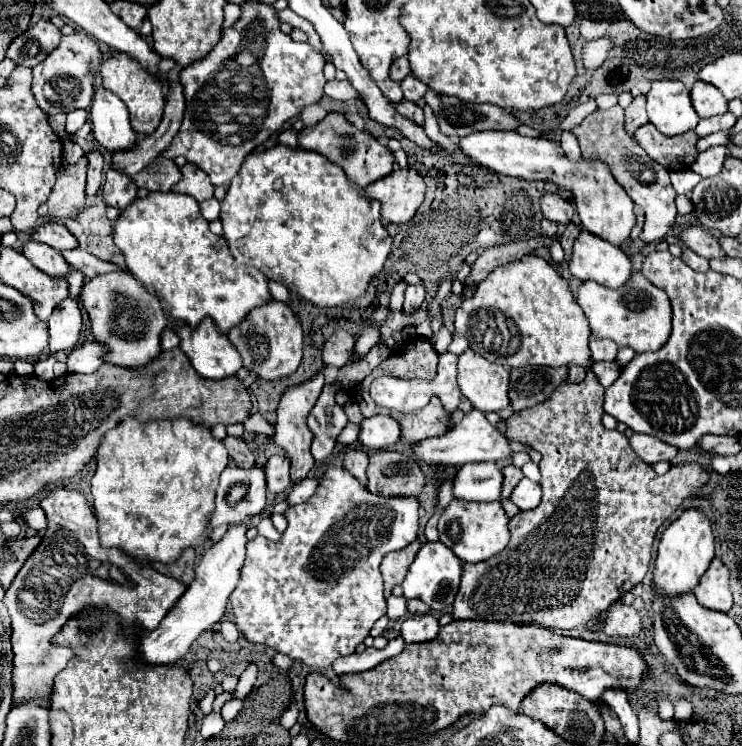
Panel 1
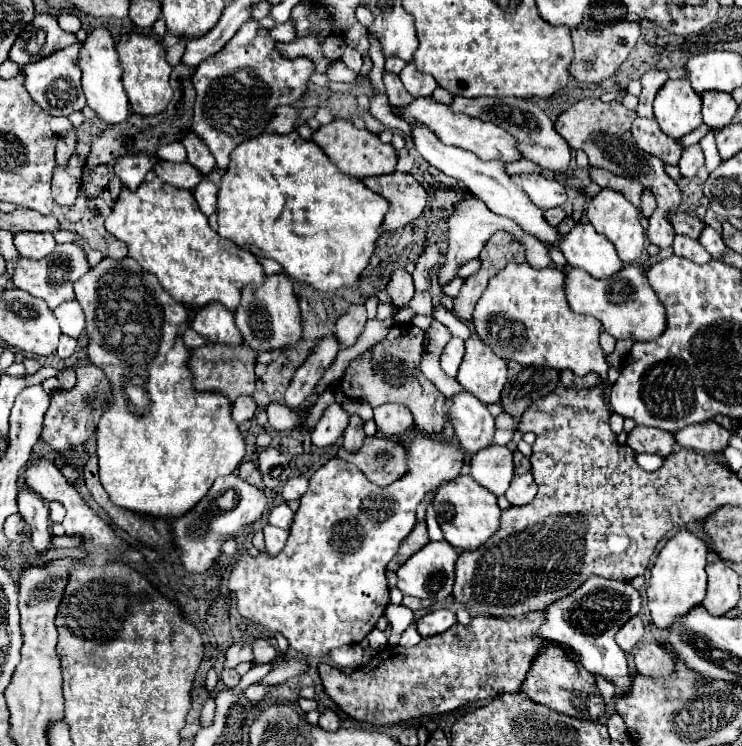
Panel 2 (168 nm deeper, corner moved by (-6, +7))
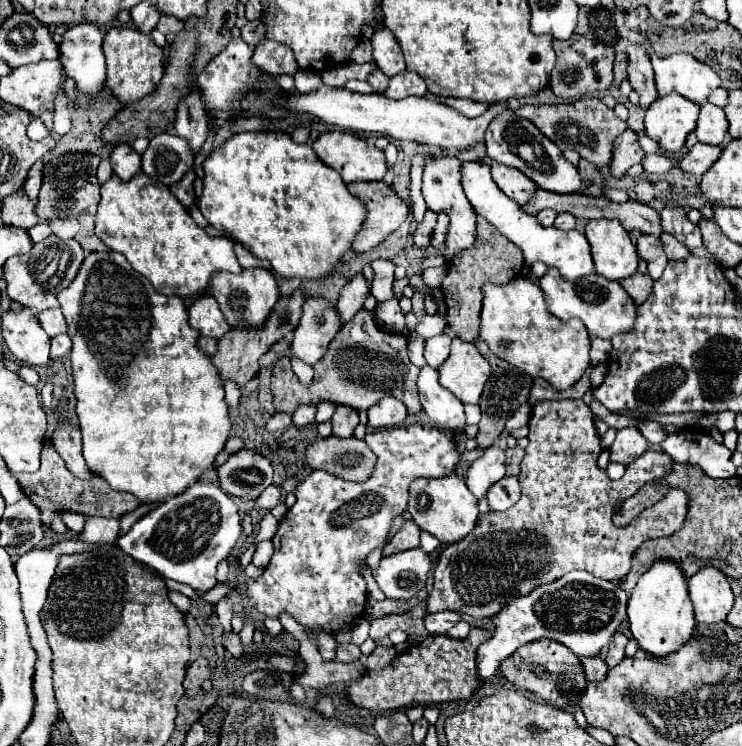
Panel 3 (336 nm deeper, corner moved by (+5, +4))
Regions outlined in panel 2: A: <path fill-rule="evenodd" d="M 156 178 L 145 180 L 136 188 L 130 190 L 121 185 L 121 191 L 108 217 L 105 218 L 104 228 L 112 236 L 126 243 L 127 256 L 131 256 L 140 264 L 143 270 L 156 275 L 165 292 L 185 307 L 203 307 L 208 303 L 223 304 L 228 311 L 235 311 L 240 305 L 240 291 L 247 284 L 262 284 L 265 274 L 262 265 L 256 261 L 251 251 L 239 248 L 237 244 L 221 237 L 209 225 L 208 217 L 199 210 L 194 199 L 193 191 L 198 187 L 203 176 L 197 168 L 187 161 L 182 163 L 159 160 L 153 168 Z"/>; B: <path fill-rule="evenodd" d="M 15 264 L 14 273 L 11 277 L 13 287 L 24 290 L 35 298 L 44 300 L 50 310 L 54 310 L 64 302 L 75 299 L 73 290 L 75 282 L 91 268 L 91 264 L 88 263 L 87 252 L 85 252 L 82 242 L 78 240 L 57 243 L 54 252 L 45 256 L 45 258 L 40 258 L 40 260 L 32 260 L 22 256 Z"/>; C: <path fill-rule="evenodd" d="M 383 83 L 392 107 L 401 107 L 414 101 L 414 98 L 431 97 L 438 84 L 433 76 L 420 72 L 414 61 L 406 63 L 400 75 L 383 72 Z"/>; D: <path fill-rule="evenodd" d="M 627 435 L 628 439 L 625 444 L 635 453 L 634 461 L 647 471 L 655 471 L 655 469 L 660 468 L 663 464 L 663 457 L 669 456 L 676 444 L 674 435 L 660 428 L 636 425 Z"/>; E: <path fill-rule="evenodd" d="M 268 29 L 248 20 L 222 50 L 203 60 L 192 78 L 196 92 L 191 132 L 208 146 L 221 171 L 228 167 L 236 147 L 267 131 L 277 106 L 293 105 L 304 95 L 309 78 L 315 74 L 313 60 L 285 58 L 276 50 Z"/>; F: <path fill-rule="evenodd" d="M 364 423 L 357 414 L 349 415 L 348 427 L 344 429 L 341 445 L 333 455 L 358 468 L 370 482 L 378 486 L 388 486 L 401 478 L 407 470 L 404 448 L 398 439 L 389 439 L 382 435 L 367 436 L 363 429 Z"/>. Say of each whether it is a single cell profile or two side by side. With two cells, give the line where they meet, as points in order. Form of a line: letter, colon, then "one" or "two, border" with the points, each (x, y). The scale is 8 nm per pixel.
A: two, border (156, 177), (160, 177), (176, 187), (192, 191)
B: one
C: two, border (399, 75), (399, 80), (403, 87), (413, 98)
D: two, border (635, 453), (652, 453), (662, 457)
E: one
F: two, border (367, 437), (355, 450), (349, 451), (340, 445)

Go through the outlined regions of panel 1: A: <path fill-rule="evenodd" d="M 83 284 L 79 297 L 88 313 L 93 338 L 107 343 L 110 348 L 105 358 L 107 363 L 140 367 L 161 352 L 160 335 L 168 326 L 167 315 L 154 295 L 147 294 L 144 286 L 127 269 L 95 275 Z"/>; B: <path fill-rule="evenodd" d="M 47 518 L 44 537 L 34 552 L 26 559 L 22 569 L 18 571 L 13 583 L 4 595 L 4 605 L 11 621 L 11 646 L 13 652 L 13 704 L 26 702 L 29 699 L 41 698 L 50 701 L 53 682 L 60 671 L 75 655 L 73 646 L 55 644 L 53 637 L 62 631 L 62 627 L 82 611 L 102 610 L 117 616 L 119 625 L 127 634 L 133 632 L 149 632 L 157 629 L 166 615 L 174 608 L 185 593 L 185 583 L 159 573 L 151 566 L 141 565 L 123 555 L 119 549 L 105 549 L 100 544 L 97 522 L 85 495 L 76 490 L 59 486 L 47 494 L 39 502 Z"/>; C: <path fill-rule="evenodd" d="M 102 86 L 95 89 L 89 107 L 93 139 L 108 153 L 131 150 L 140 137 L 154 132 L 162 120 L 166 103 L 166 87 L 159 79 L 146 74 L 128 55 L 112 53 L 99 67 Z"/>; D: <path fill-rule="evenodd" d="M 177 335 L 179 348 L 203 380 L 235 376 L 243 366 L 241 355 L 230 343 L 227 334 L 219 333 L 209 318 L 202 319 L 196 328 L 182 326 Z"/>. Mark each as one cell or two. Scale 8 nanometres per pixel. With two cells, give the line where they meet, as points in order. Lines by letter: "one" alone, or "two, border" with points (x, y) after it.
A: one
B: one
C: two, border (102, 87), (113, 92), (125, 105), (128, 111), (130, 126), (140, 136)
D: one

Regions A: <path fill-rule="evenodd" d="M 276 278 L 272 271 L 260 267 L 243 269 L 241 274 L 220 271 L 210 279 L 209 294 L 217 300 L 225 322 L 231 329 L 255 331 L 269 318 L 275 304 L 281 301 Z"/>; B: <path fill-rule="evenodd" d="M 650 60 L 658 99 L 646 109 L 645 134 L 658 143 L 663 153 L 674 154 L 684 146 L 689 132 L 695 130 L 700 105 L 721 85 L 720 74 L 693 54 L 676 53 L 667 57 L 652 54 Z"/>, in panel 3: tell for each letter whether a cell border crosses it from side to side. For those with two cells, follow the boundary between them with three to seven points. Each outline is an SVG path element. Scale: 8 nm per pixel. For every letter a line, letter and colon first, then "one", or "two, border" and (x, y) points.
A: one
B: two, border (658, 96), (675, 91), (699, 105)

